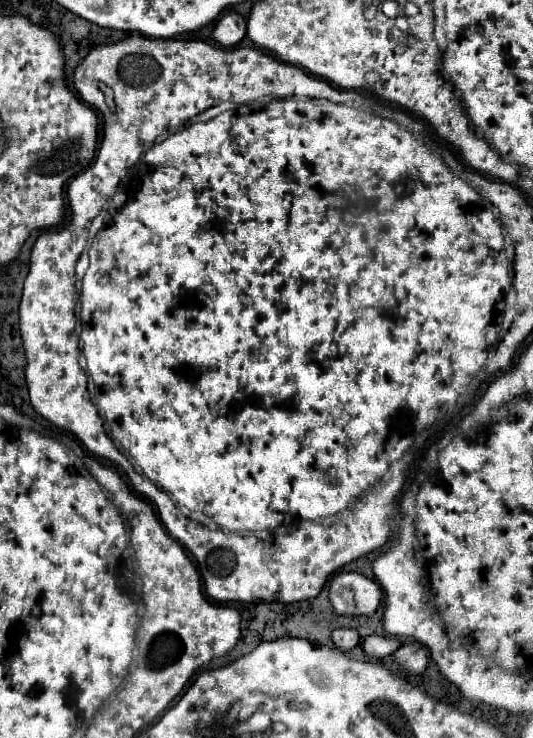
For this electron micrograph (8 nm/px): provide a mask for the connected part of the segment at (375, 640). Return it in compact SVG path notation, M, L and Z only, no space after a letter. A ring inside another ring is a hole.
M369 636L363 642L363 650L369 658L385 658L389 654L393 654L397 648L401 646L401 642L397 638L387 638L387 636Z

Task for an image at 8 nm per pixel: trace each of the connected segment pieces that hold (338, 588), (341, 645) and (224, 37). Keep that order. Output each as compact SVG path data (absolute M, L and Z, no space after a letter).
M339 572L329 582L329 600L337 614L371 616L379 608L381 588L359 572Z
M339 628L339 630L335 630L335 632L331 634L331 640L333 640L335 648L347 652L347 650L351 650L351 648L357 646L359 634L357 634L355 630L349 630L349 628Z
M229 12L217 22L217 26L213 30L213 38L221 46L231 48L231 46L235 46L235 44L239 44L243 40L245 32L247 32L245 18L241 14L237 14L237 12Z

